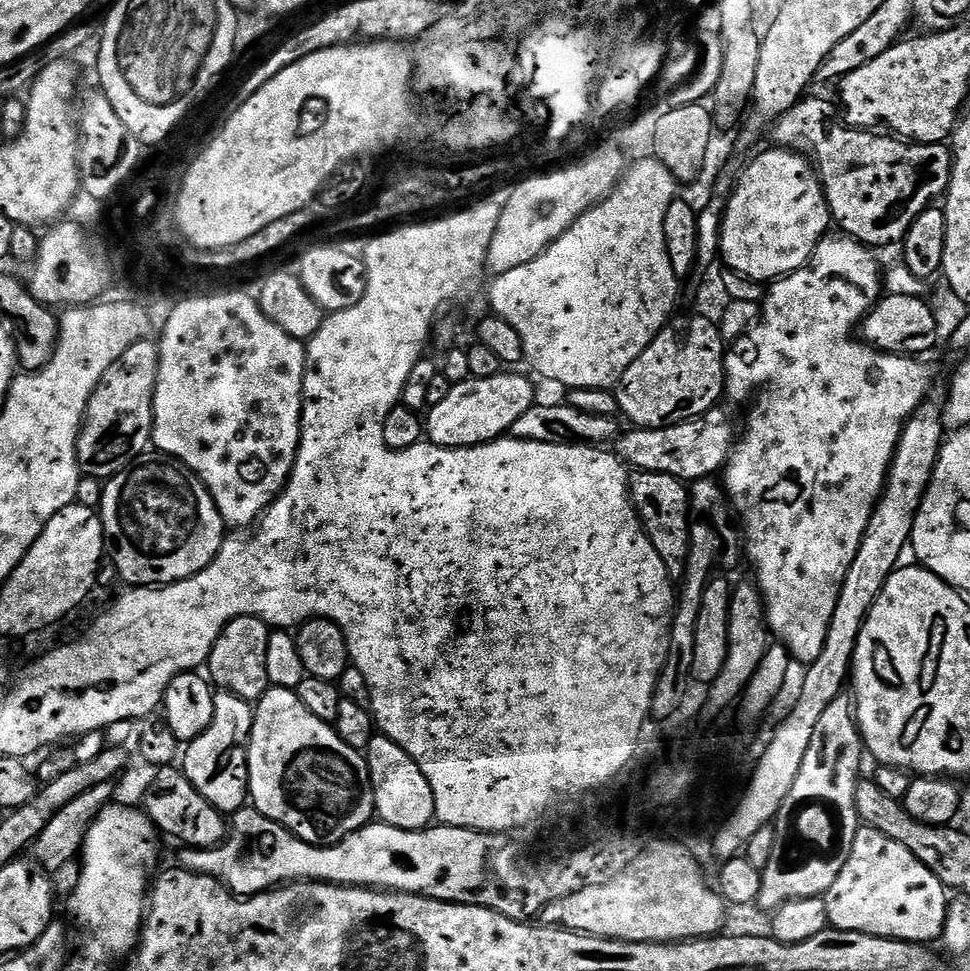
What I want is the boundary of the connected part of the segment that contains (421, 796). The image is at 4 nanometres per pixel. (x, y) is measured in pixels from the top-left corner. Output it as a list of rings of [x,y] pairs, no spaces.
[[[383,734],[373,735],[364,751],[369,783],[373,792],[373,807],[377,819],[399,829],[422,829],[435,819],[433,791],[417,764],[397,743]]]

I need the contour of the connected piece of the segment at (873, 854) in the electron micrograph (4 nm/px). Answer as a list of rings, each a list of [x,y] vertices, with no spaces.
[[[867,826],[857,827],[842,874],[834,878],[834,886],[822,899],[831,927],[913,942],[939,941],[943,937],[950,903],[944,883],[902,842],[894,842],[882,830]]]

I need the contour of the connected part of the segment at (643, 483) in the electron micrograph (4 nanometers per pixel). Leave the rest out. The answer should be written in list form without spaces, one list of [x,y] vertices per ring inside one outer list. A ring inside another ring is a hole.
[[[633,471],[628,478],[628,494],[632,497],[636,513],[640,515],[644,533],[650,538],[654,550],[658,550],[669,576],[673,578],[683,576],[688,561],[690,539],[689,485],[670,474]]]

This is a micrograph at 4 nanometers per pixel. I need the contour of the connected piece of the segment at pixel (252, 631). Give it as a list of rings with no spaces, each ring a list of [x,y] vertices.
[[[240,616],[232,620],[216,639],[212,653],[208,655],[207,675],[217,689],[234,694],[238,698],[255,702],[268,691],[270,685],[266,674],[266,642],[269,625],[253,616]]]

